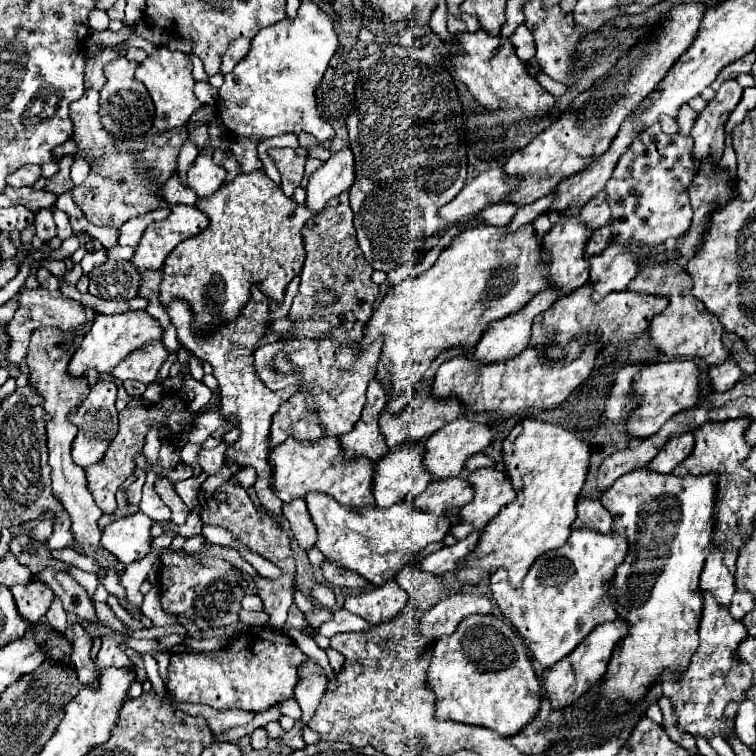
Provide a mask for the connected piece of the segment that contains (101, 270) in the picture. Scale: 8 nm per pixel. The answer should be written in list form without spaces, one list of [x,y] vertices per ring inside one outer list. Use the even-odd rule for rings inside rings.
[[[105,261],[89,273],[89,293],[99,299],[131,299],[139,293],[141,273],[131,261]]]

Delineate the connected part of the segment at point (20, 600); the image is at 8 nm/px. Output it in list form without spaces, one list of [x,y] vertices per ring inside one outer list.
[[[33,579],[27,585],[13,585],[11,593],[17,603],[17,611],[29,621],[41,621],[55,599],[55,593],[41,581]]]

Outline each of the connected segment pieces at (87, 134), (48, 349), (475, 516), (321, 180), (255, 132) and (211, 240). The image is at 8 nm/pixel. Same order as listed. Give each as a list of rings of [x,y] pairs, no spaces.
[[[103,47],[103,51],[95,59],[89,59],[85,67],[85,95],[73,101],[69,107],[75,125],[73,141],[77,145],[77,151],[71,157],[91,159],[89,177],[79,187],[71,189],[71,197],[87,221],[91,221],[93,225],[107,225],[115,229],[119,229],[131,217],[139,217],[143,213],[165,207],[161,187],[177,169],[179,149],[188,138],[186,129],[177,130],[176,127],[165,133],[145,133],[115,141],[115,137],[103,127],[99,117],[99,91],[105,85],[103,67],[123,55],[125,51],[115,53],[109,47]]]
[[[41,327],[35,329],[31,335],[31,343],[25,355],[27,367],[29,367],[29,385],[43,397],[43,409],[49,413],[49,419],[45,419],[45,431],[47,431],[47,451],[49,451],[49,467],[53,473],[53,495],[61,499],[61,505],[71,517],[71,531],[77,539],[77,543],[83,547],[85,555],[93,557],[97,563],[101,563],[107,569],[107,577],[101,579],[103,587],[111,593],[117,595],[121,603],[125,603],[125,589],[119,585],[119,577],[115,575],[115,563],[113,555],[109,551],[99,547],[101,541],[101,529],[97,527],[99,517],[103,511],[95,505],[93,497],[89,495],[89,489],[85,489],[85,471],[77,463],[73,463],[71,457],[71,443],[77,435],[77,427],[69,421],[69,413],[79,407],[79,403],[89,395],[89,385],[87,377],[85,379],[69,379],[65,375],[65,367],[69,365],[69,355],[73,353],[73,347],[65,345],[65,335],[63,331],[57,331],[55,327]]]
[[[477,469],[469,475],[473,483],[473,499],[459,511],[459,523],[451,529],[457,541],[469,533],[483,529],[503,507],[515,501],[515,489],[499,469]]]
[[[341,149],[331,153],[331,157],[311,175],[307,185],[307,207],[319,213],[321,207],[335,195],[341,195],[353,185],[353,153],[351,149]]]
[[[305,1],[301,3],[297,17],[293,21],[279,21],[273,27],[261,29],[253,39],[251,39],[251,49],[241,59],[231,75],[225,75],[225,83],[217,91],[217,117],[223,121],[223,129],[229,135],[235,137],[247,137],[247,139],[269,139],[277,137],[283,133],[311,133],[315,139],[331,139],[335,135],[333,127],[321,119],[317,113],[317,103],[315,103],[315,89],[323,79],[323,73],[331,61],[331,57],[337,51],[337,35],[333,31],[333,23],[329,15],[325,15],[315,3]]]
[[[263,171],[239,173],[233,183],[225,183],[211,197],[199,199],[197,207],[209,217],[209,227],[169,253],[159,283],[159,303],[167,307],[175,299],[187,301],[193,313],[193,333],[207,337],[241,315],[251,287],[257,283],[265,297],[283,303],[289,281],[303,267],[301,227],[313,213],[285,197],[281,187]]]

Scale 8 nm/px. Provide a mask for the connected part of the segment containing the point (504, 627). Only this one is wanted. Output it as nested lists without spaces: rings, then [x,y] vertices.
[[[469,615],[465,617],[455,633],[437,639],[435,655],[427,669],[427,687],[435,693],[435,717],[439,721],[459,721],[497,731],[503,737],[511,737],[533,721],[541,707],[541,683],[533,671],[529,649],[517,637],[515,629],[509,627],[501,617],[495,615]]]

